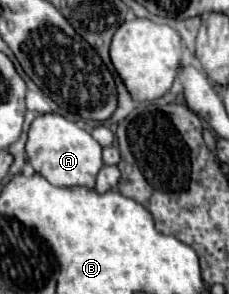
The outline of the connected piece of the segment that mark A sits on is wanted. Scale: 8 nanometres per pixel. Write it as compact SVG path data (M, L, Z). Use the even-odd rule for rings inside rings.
M41 114L31 122L27 136L27 160L37 174L55 186L95 186L95 174L103 168L101 146L95 138L61 114Z

